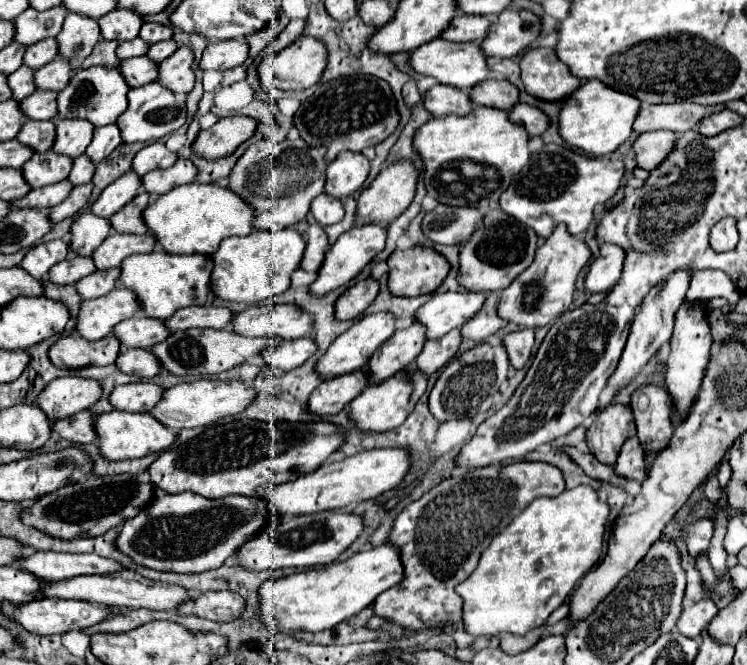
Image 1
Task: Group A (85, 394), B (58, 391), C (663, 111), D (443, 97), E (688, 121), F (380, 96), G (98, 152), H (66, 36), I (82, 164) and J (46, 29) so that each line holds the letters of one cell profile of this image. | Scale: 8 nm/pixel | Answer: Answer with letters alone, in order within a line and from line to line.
A B
C E
D
F
G
H
I
J

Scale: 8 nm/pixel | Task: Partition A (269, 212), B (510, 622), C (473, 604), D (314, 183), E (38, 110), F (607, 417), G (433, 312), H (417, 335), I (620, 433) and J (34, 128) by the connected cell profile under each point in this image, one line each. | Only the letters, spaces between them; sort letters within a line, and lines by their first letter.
A D
B C
E
F I
G
H
J

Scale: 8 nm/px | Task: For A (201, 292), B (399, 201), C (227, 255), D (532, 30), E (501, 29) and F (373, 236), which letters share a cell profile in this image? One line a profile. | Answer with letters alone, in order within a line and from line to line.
A
B
C
D E
F

